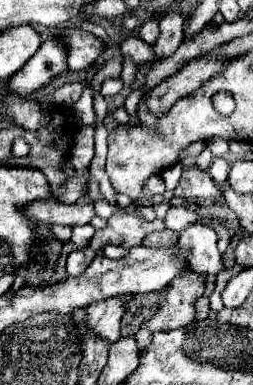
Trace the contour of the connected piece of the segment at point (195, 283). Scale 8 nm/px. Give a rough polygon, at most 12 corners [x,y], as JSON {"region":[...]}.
{"region":[[178,275],[162,309],[134,335],[140,353],[156,331],[190,325],[204,295],[202,275]]}

